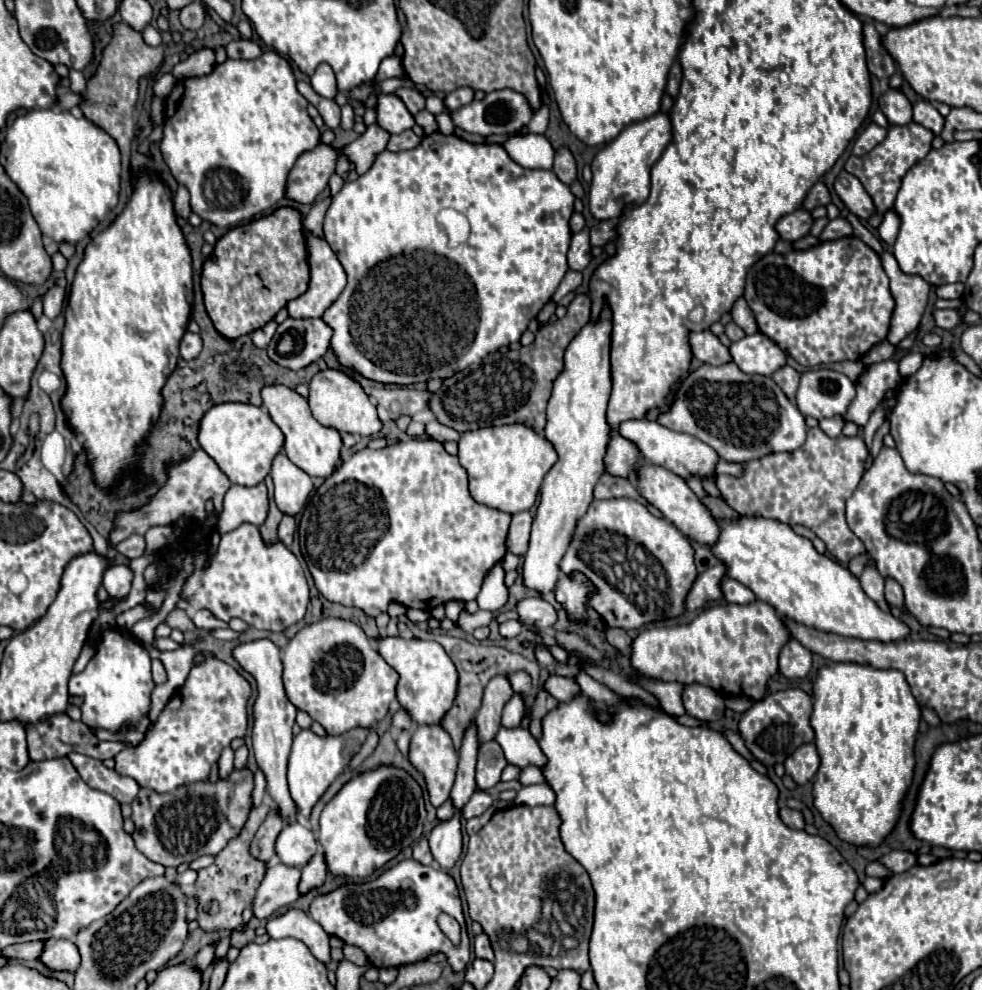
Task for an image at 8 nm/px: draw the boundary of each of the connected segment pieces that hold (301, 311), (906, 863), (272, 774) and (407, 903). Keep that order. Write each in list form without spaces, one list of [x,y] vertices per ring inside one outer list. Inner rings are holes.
[[[307,232],[307,250],[309,250],[311,282],[309,282],[309,290],[303,296],[299,296],[287,304],[291,318],[321,318],[325,314],[325,310],[339,298],[339,294],[343,292],[343,288],[347,284],[347,276],[345,276],[341,262],[337,260],[337,254],[331,250],[331,246],[323,238],[311,236]]]
[[[893,850],[893,852],[885,854],[879,862],[885,864],[891,872],[899,874],[899,872],[909,870],[909,868],[917,862],[917,854],[913,854],[913,852],[903,852],[903,850]]]
[[[255,640],[255,642],[245,642],[241,646],[237,646],[233,650],[235,660],[255,676],[257,680],[257,700],[253,706],[253,752],[255,752],[255,760],[257,766],[263,770],[265,780],[267,780],[267,792],[271,794],[271,798],[277,804],[277,812],[279,816],[287,818],[289,822],[295,822],[297,816],[297,804],[293,802],[293,798],[289,796],[289,788],[287,788],[287,758],[291,752],[291,728],[295,724],[295,714],[297,708],[289,702],[283,682],[281,682],[281,658],[279,658],[279,648],[271,642],[271,640]]]
[[[403,860],[371,882],[347,884],[317,896],[309,916],[321,924],[327,934],[341,938],[345,944],[359,946],[375,968],[399,968],[439,952],[445,954],[453,972],[465,970],[469,962],[469,938],[453,878],[443,870],[419,864],[417,860]],[[443,912],[461,924],[461,946],[457,950],[437,924],[437,916]]]

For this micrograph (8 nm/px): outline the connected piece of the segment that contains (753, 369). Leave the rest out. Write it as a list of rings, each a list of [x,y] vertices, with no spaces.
[[[761,332],[753,336],[745,336],[739,342],[733,342],[729,350],[733,362],[747,374],[771,376],[787,362],[781,348],[777,348],[777,344],[773,344],[773,340],[769,340]]]

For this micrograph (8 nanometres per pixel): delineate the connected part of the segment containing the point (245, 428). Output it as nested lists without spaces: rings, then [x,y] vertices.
[[[215,404],[201,420],[199,444],[217,462],[217,466],[227,474],[231,484],[257,486],[271,472],[273,458],[283,448],[283,432],[271,420],[269,412],[253,404]]]

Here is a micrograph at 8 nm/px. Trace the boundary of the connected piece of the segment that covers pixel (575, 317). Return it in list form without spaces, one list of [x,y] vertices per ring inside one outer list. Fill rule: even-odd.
[[[577,294],[567,306],[567,316],[543,326],[531,346],[511,352],[495,352],[479,364],[445,378],[441,388],[429,396],[429,410],[437,422],[457,430],[459,434],[505,424],[525,424],[537,434],[545,428],[545,408],[551,396],[553,382],[563,370],[563,354],[573,336],[589,322],[591,300],[587,294]]]

